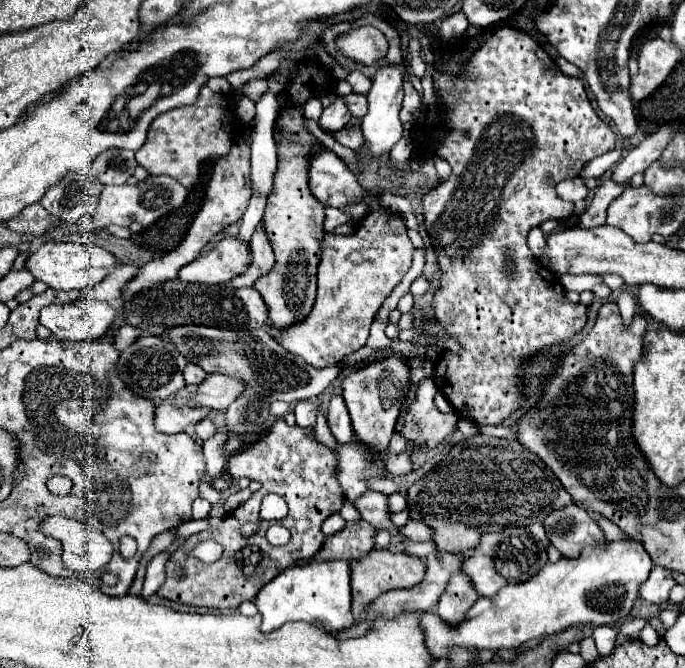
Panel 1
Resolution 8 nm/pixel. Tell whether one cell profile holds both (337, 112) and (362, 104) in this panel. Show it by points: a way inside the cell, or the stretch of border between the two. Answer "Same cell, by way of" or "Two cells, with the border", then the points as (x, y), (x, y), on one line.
Two cells, with the border (341, 96), (352, 117)

